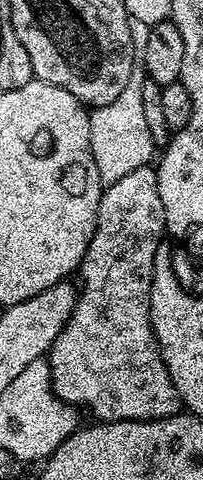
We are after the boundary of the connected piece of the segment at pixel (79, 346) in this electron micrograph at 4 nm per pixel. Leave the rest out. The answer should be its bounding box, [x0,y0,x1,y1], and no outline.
[49,165,180,421]

